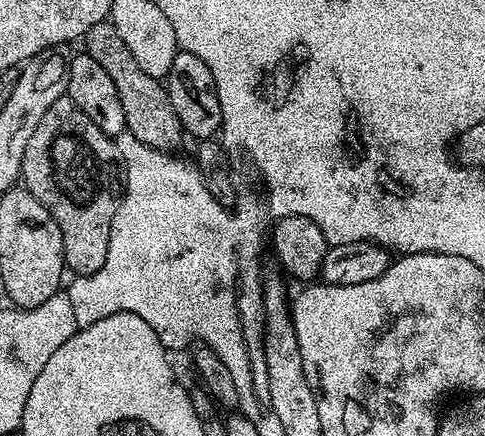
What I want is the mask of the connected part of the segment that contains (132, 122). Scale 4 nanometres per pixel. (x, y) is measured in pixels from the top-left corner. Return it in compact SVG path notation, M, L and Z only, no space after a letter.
M112 21L96 23L91 26L83 38L86 55L94 58L99 66L111 77L115 90L119 93L119 102L123 105L126 131L145 144L164 151L176 151L182 138L184 129L179 122L175 108L171 104L169 92L164 83L151 77L141 69L139 62L133 57L131 50L125 45Z

